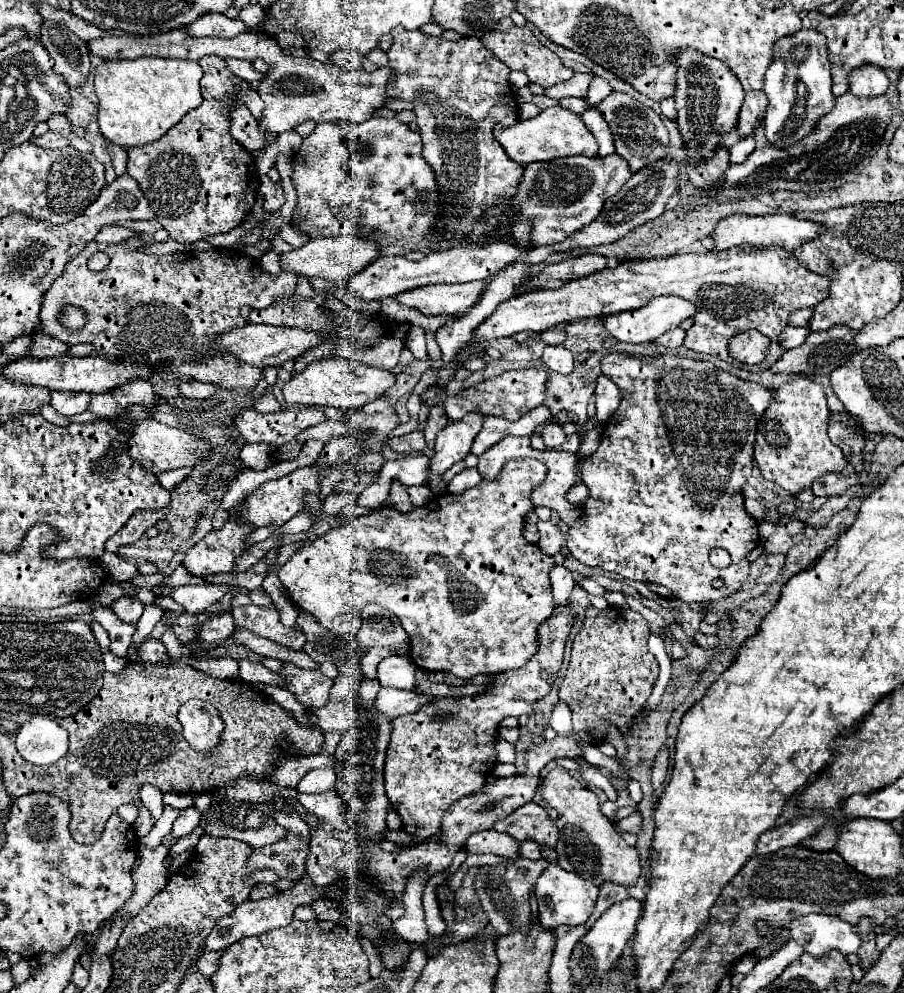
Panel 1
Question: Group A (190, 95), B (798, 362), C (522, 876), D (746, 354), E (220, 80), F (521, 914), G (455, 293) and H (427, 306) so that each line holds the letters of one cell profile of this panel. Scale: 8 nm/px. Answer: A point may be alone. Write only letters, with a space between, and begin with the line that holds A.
A
B
C F
D
E
G H

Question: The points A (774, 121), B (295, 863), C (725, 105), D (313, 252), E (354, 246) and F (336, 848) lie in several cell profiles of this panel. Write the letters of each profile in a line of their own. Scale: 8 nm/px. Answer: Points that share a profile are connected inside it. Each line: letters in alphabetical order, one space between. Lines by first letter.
A
B
C
D E
F

